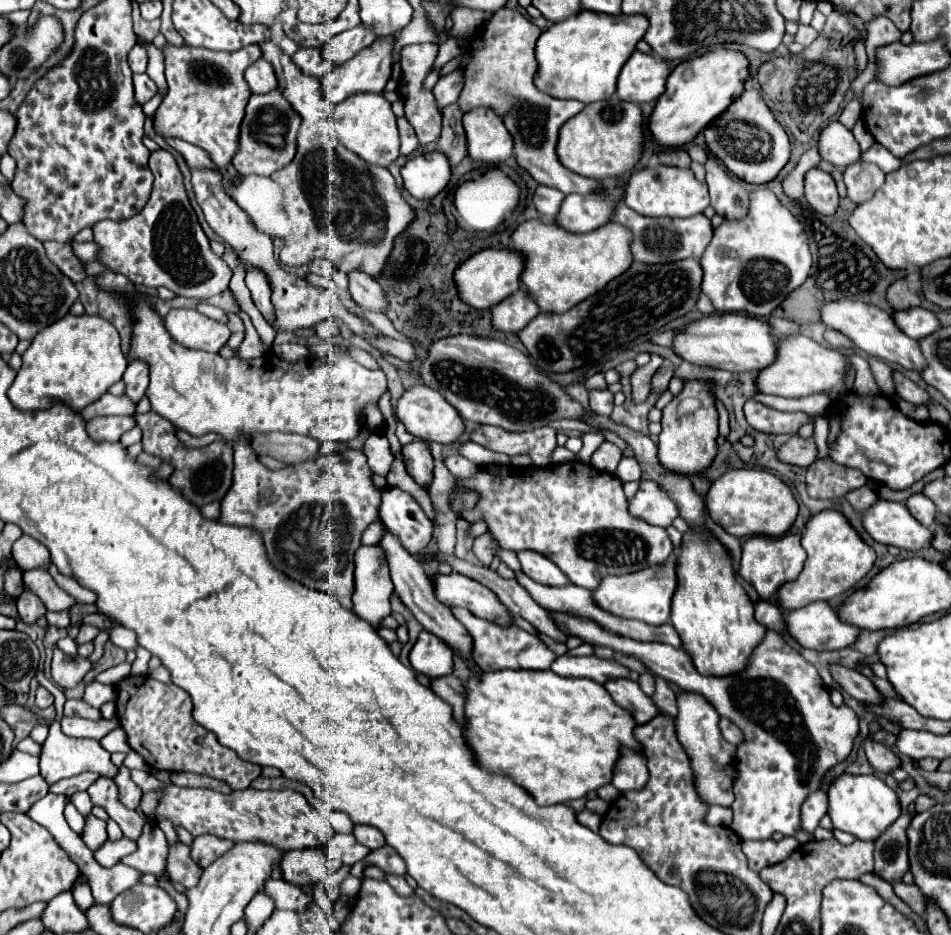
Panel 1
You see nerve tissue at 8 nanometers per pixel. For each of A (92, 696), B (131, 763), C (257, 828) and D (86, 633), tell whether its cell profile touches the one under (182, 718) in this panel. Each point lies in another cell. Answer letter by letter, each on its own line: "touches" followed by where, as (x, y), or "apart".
A: touches (115, 692)
B: touches (143, 758)
C: touches (241, 789)
D: apart

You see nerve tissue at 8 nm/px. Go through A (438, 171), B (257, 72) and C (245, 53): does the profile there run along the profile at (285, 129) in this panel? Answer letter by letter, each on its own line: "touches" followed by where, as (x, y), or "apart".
A: apart
B: touches (265, 92)
C: touches (239, 127)

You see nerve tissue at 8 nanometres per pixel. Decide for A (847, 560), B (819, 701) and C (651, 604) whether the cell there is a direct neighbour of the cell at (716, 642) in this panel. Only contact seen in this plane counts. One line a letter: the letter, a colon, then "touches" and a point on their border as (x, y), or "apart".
A: apart
B: touches (725, 674)
C: touches (675, 586)

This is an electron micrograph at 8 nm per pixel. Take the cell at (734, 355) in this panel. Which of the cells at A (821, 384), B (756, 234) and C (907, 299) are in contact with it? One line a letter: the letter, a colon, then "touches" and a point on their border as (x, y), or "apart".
A: touches (774, 359)
B: touches (740, 312)
C: apart

